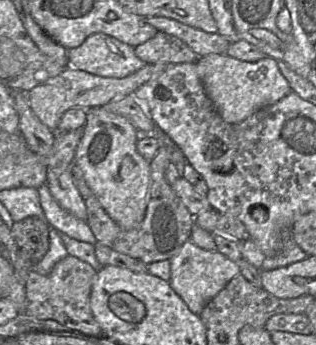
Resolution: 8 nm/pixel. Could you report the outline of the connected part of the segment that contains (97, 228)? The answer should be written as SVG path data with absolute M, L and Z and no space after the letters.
M160 145L156 155L150 161L150 198L142 223L134 229L121 228L104 210L99 200L87 185L81 170L73 164L71 173L87 209L87 224L97 241L109 248L141 260L146 265L163 260L170 260L178 253L182 245L190 240L194 227L194 216L186 208L167 182L165 170L170 162L169 148Z

